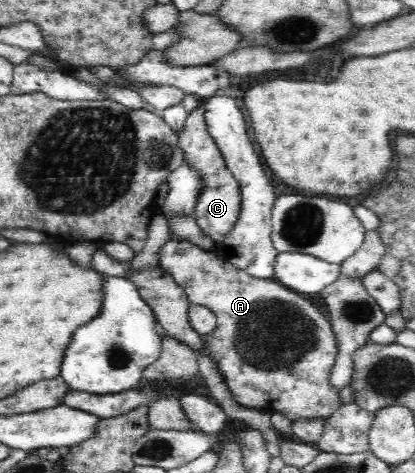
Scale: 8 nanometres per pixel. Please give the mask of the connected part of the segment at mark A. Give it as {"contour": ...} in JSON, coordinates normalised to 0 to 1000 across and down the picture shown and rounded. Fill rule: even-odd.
{"contour":[[[410,507],[386,537],[386,564],[446,615],[458,643],[501,649],[520,666],[520,693],[494,723],[566,848],[634,873],[680,873],[699,886],[793,882],[827,858],[819,822],[793,808],[817,732],[798,681],[735,632],[663,590],[624,590],[561,562],[533,531],[494,531],[448,507]]]}

